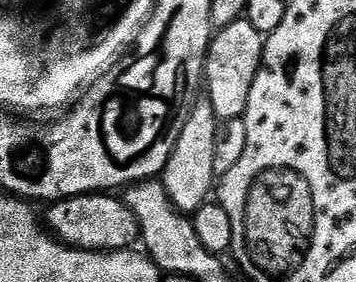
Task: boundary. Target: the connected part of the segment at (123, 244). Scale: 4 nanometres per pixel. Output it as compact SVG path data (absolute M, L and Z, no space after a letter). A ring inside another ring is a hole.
M85 193L82 197L70 197L50 206L46 224L50 232L64 245L72 249L84 249L90 253L122 253L140 240L139 224L129 207L118 196L107 193Z

